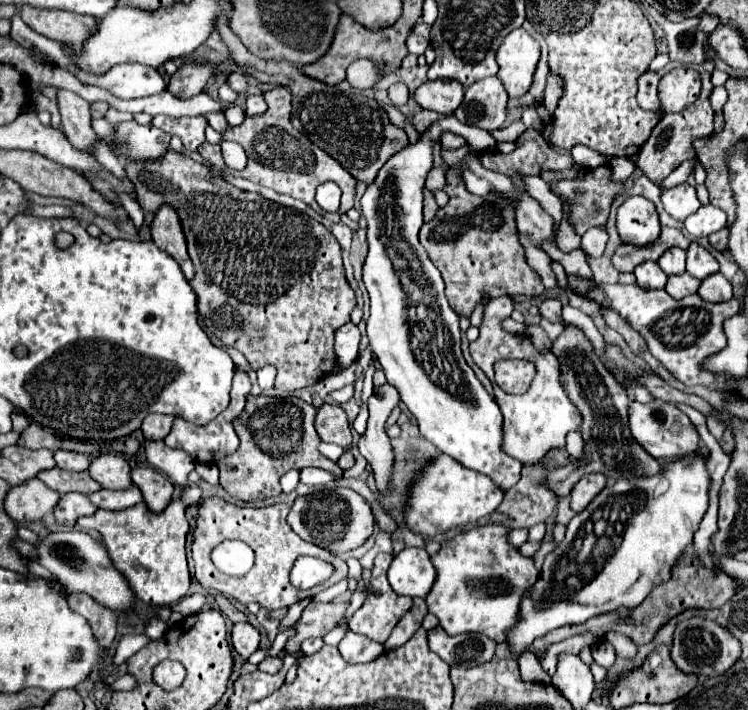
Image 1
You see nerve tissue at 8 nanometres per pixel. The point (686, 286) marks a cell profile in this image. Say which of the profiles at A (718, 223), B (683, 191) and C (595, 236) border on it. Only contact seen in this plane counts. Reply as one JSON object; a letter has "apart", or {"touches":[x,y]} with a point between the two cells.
{"A":"apart","B":"apart","C":"apart"}

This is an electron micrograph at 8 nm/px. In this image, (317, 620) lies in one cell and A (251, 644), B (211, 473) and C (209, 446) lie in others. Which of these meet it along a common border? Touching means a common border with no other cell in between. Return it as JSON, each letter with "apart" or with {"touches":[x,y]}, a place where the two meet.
{"A":"apart","B":"apart","C":"apart"}

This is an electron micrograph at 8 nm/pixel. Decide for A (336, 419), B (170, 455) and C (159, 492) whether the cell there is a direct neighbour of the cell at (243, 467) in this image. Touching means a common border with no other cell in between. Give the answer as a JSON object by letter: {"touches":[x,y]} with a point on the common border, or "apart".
{"A":{"touches":[314,426]},"B":"apart","C":"apart"}

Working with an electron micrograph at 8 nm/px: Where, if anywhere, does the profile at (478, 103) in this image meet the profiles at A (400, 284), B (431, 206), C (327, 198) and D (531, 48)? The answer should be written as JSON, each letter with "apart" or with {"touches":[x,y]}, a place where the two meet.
{"A":{"touches":[470,124]},"B":"apart","C":"apart","D":{"touches":[503,85]}}

